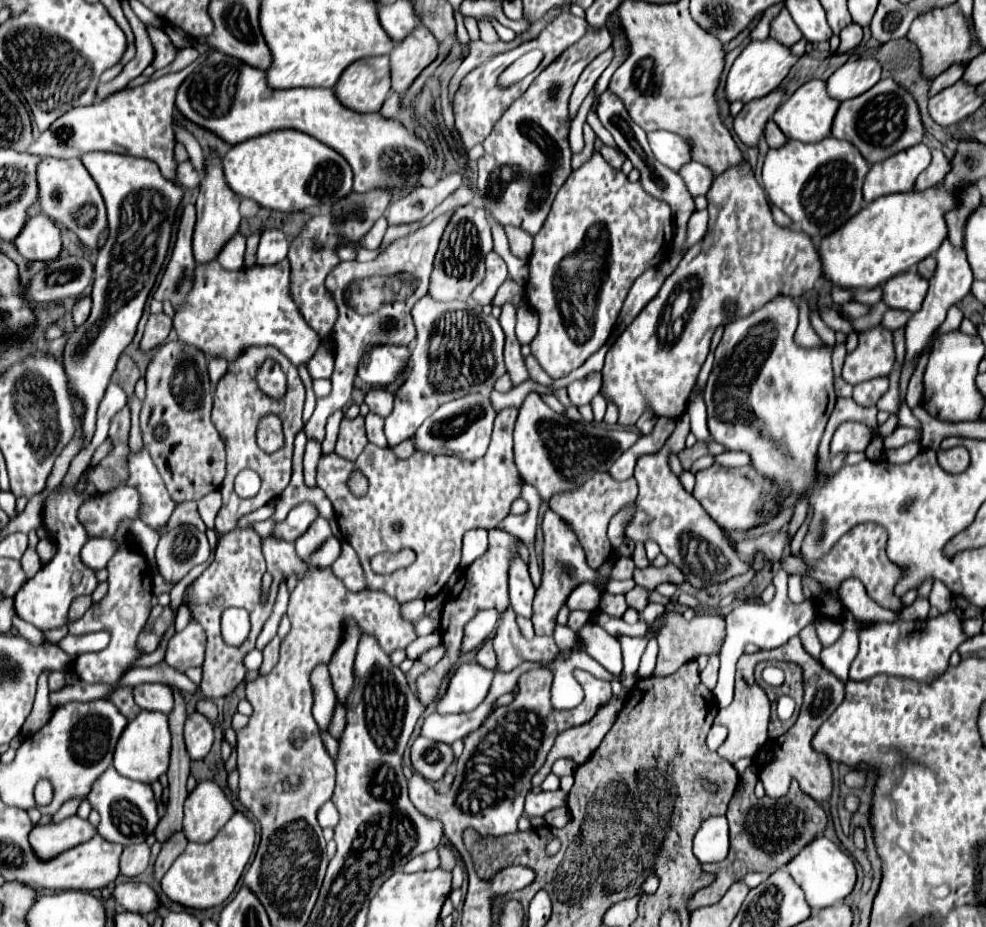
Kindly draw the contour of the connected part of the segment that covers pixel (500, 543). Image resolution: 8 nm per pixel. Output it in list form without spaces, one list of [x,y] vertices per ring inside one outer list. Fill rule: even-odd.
[[[492,529],[490,531],[490,545],[488,545],[486,553],[482,557],[478,557],[464,571],[464,577],[460,577],[458,583],[452,587],[452,603],[444,605],[444,615],[442,615],[444,645],[448,647],[446,659],[442,659],[442,663],[438,663],[430,671],[426,671],[422,677],[418,677],[418,695],[420,695],[420,701],[424,705],[428,705],[436,697],[444,673],[458,661],[456,659],[456,649],[460,647],[460,639],[464,635],[466,623],[470,619],[474,619],[476,613],[482,611],[482,609],[496,609],[502,615],[510,607],[510,599],[508,599],[508,569],[510,569],[510,561],[512,561],[514,555],[520,555],[520,553],[518,553],[518,549],[512,549],[512,537],[508,533],[504,533],[504,531]]]

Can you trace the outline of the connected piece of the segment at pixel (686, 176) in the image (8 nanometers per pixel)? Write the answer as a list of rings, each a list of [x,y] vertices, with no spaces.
[[[692,161],[692,163],[688,163],[686,167],[682,167],[682,171],[678,171],[680,175],[682,175],[682,179],[686,181],[686,185],[688,185],[688,189],[690,189],[690,193],[696,197],[696,195],[706,195],[708,191],[710,191],[710,185],[712,185],[712,181],[714,181],[714,173],[706,167],[706,165],[702,165],[702,163],[698,163],[698,161]]]

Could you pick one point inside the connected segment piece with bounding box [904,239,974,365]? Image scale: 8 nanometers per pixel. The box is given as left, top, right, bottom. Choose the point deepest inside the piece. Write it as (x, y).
(952, 280)

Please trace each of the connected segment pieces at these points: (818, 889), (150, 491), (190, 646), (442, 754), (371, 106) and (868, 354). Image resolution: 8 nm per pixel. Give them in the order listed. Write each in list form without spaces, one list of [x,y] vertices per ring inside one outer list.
[[[816,837],[814,843],[808,843],[786,865],[786,871],[802,887],[802,891],[806,893],[806,903],[812,909],[824,909],[824,907],[844,901],[844,897],[848,897],[848,893],[852,891],[852,887],[856,883],[856,867],[852,863],[852,859],[826,837]]]
[[[130,451],[128,455],[128,487],[134,487],[140,493],[138,519],[148,525],[152,531],[164,529],[170,521],[170,515],[176,503],[170,499],[166,485],[158,473],[158,467],[150,459],[148,451]]]
[[[190,621],[184,631],[178,631],[170,637],[166,649],[166,663],[176,671],[184,673],[190,667],[200,667],[204,659],[206,635],[198,623]]]
[[[418,737],[412,743],[410,759],[414,769],[428,781],[440,781],[446,769],[452,765],[452,749],[446,743],[438,743],[426,737]]]
[[[388,55],[350,63],[334,85],[334,93],[344,107],[356,113],[378,113],[390,93]]]
[[[876,327],[860,333],[858,347],[846,355],[842,379],[850,385],[858,385],[876,377],[886,377],[894,365],[892,333],[884,327]]]

